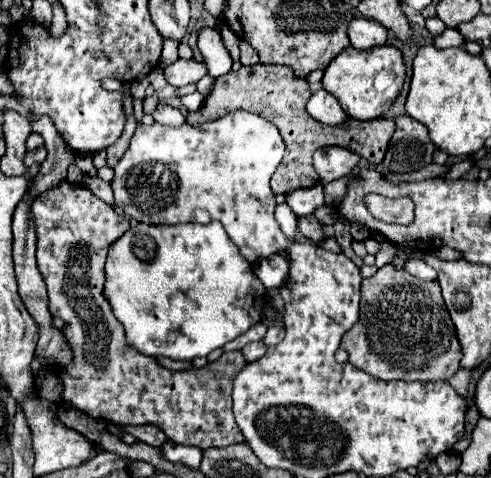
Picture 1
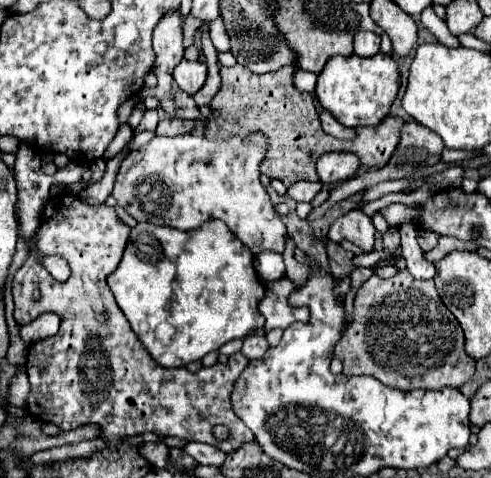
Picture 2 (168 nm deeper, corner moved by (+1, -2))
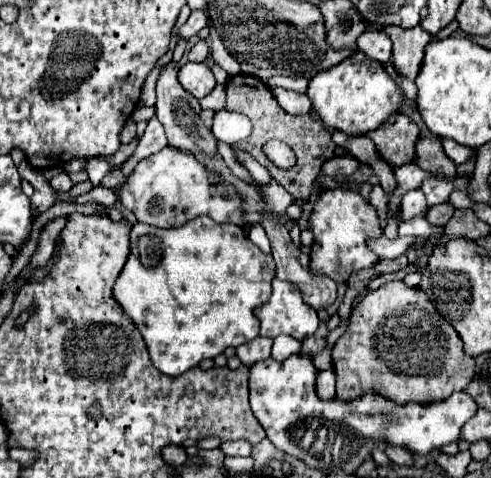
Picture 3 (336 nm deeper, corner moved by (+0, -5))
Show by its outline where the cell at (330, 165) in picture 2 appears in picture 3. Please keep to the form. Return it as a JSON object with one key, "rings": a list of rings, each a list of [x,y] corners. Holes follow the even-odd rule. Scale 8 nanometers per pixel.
{"rings":[[[342,155],[342,157],[332,157],[330,161],[324,163],[322,171],[328,177],[338,177],[338,175],[352,175],[358,169],[358,159],[352,155]]]}

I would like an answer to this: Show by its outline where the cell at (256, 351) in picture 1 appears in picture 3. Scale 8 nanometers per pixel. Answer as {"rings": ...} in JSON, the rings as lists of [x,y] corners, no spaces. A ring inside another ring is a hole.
{"rings":[[[258,335],[256,339],[236,347],[236,355],[242,361],[242,365],[252,367],[254,363],[258,363],[262,359],[268,359],[270,357],[270,349],[272,349],[272,339]]]}

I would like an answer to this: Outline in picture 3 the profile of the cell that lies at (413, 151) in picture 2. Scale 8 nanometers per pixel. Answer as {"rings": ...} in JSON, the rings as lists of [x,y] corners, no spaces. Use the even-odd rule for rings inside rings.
{"rings":[[[420,139],[416,145],[416,165],[430,175],[448,177],[456,175],[456,165],[446,157],[440,139]]]}

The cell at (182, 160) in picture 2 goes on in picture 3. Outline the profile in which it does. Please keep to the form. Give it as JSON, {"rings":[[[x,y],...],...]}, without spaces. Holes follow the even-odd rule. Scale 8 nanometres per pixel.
{"rings":[[[164,147],[160,153],[142,159],[134,167],[120,191],[120,203],[132,211],[138,221],[154,227],[180,227],[198,215],[208,215],[216,223],[246,225],[242,219],[242,203],[234,187],[218,181],[194,155],[174,147]]]}

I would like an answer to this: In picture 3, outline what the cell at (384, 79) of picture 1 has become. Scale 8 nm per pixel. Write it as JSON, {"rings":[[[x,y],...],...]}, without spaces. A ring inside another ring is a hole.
{"rings":[[[356,53],[312,77],[306,95],[310,97],[318,117],[322,117],[322,123],[346,135],[364,135],[378,129],[378,125],[396,113],[404,101],[404,93],[384,71],[384,65],[370,61],[364,53]]]}

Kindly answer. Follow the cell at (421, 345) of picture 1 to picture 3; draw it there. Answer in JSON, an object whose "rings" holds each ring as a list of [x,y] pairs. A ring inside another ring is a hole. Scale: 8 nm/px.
{"rings":[[[390,281],[378,291],[366,293],[360,305],[354,307],[350,323],[342,337],[332,347],[332,363],[336,373],[336,395],[342,401],[352,401],[362,393],[378,393],[396,405],[406,403],[436,403],[450,397],[454,391],[464,391],[474,377],[474,359],[462,349],[462,339],[450,323],[434,309],[428,295],[418,287],[408,287],[402,281]]]}

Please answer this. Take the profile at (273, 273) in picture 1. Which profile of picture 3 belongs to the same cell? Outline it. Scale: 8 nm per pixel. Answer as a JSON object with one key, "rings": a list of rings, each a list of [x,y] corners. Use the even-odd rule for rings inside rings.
{"rings":[[[252,223],[252,225],[248,227],[248,237],[250,237],[252,243],[256,243],[264,253],[270,253],[270,241],[268,241],[268,237],[266,237],[266,233],[264,233],[264,229],[262,229],[260,223]]]}

